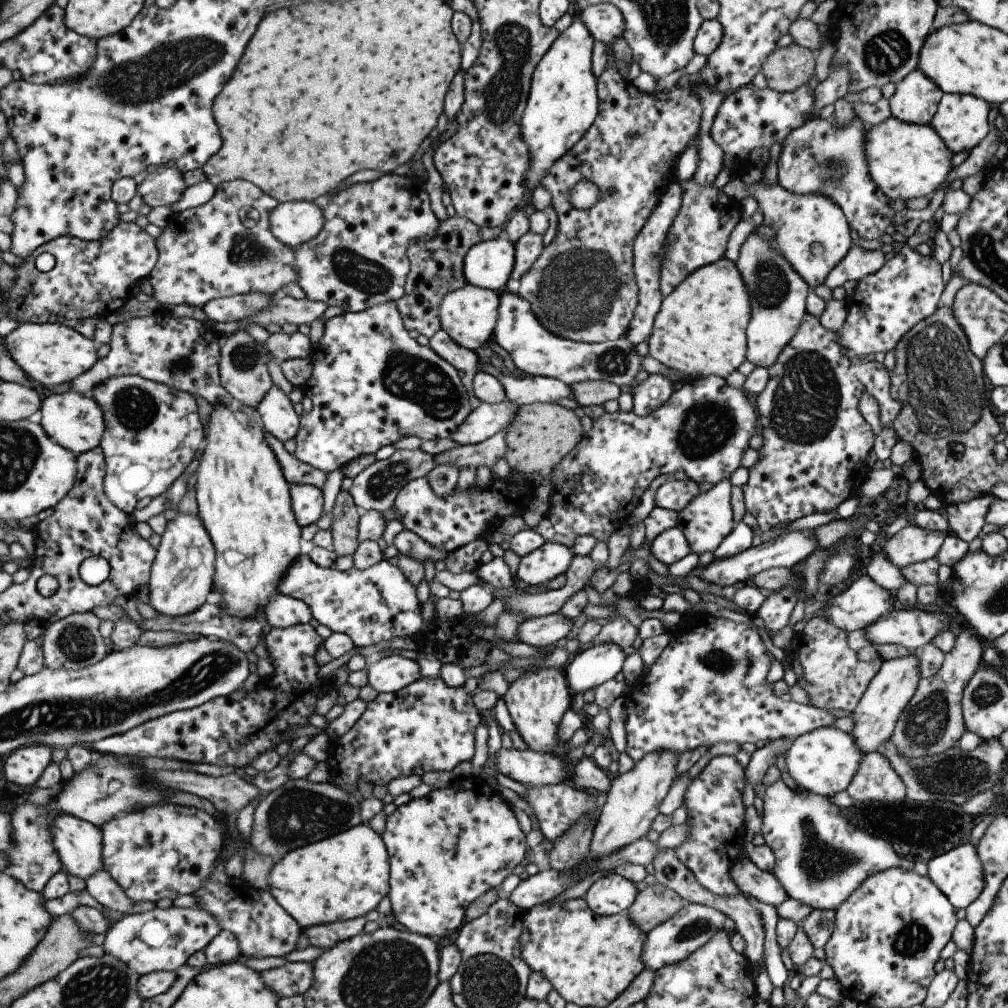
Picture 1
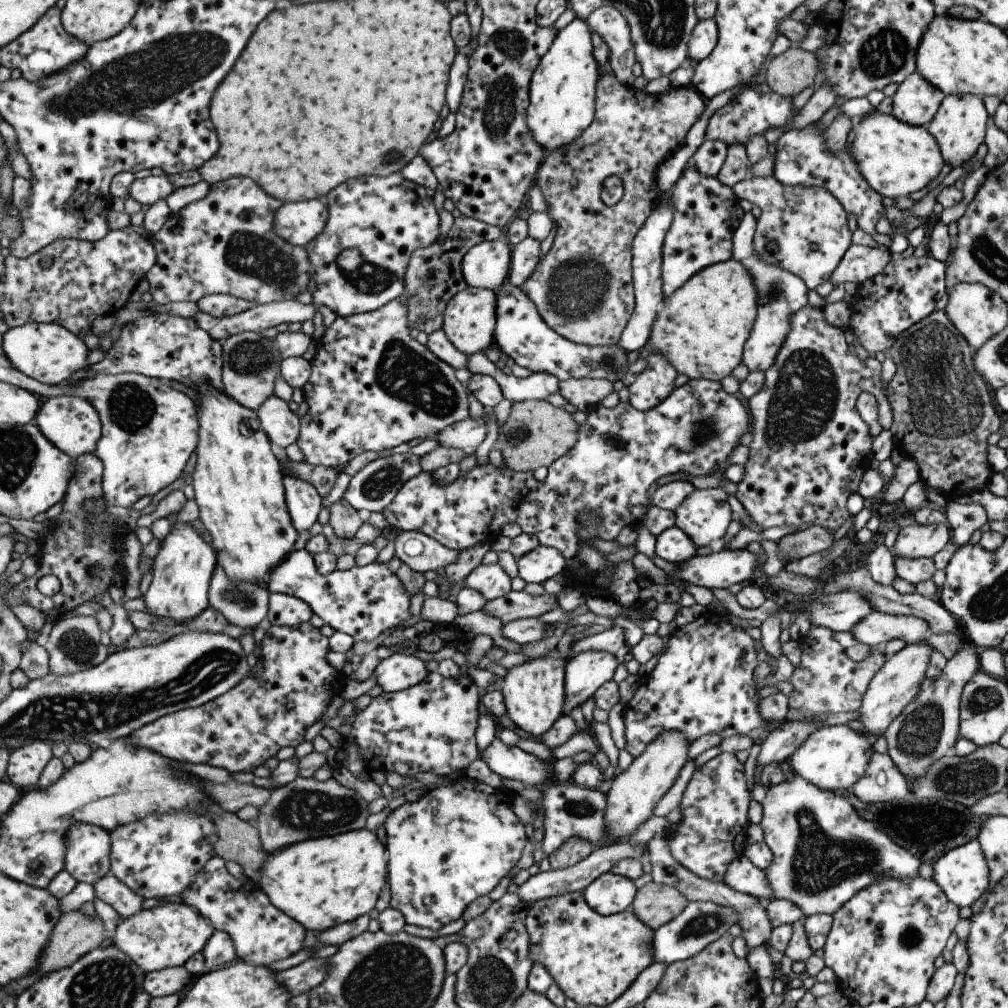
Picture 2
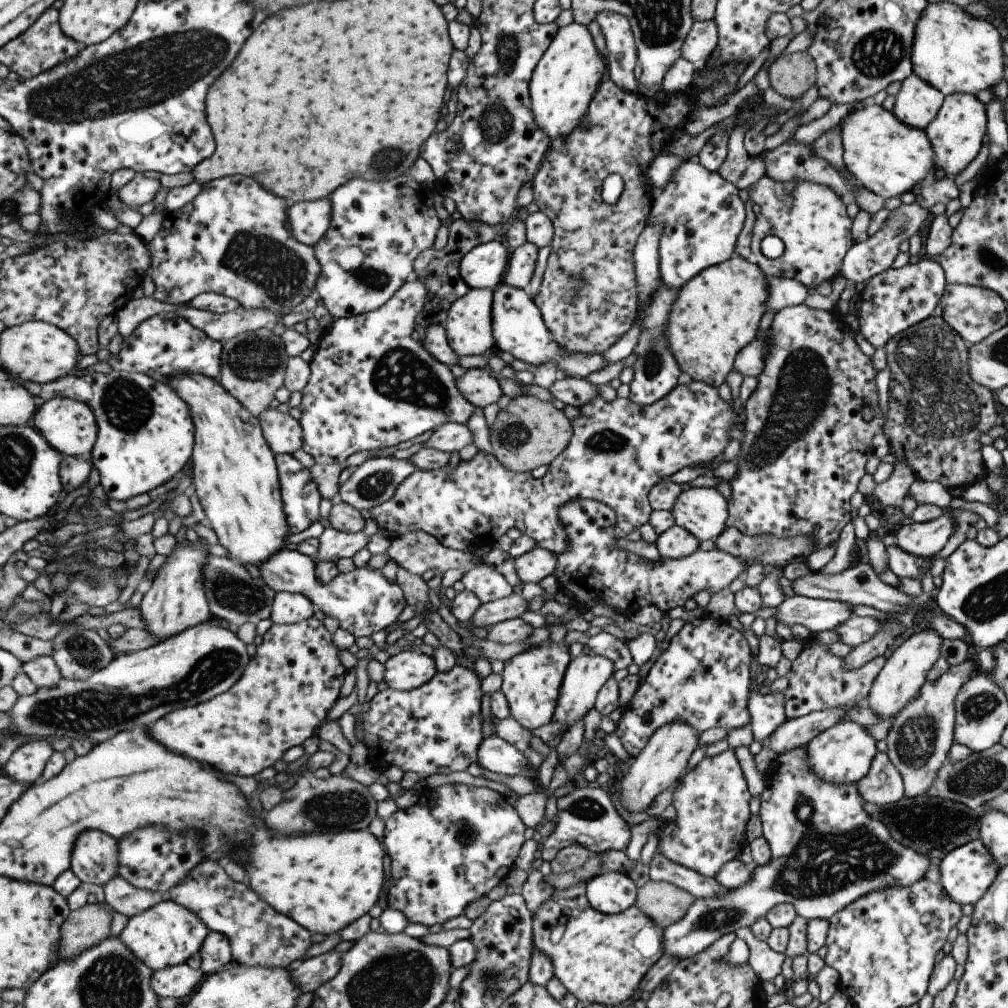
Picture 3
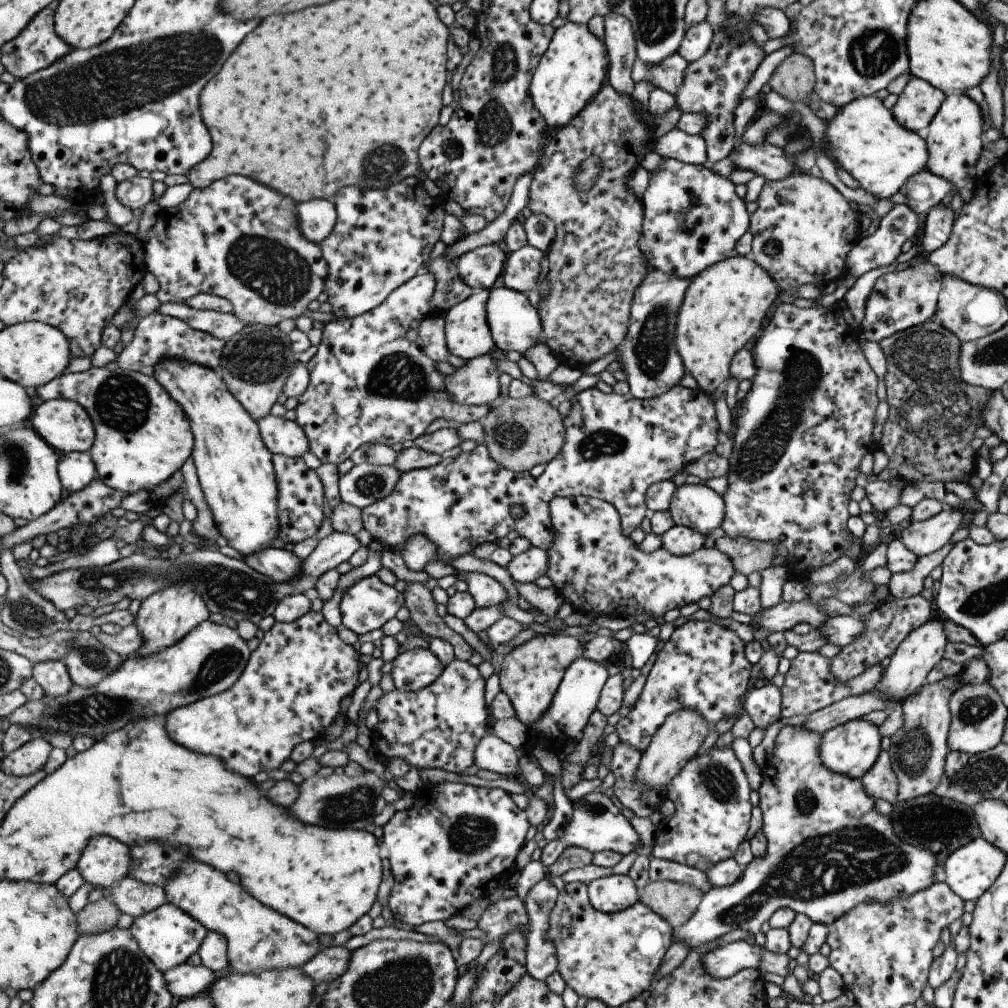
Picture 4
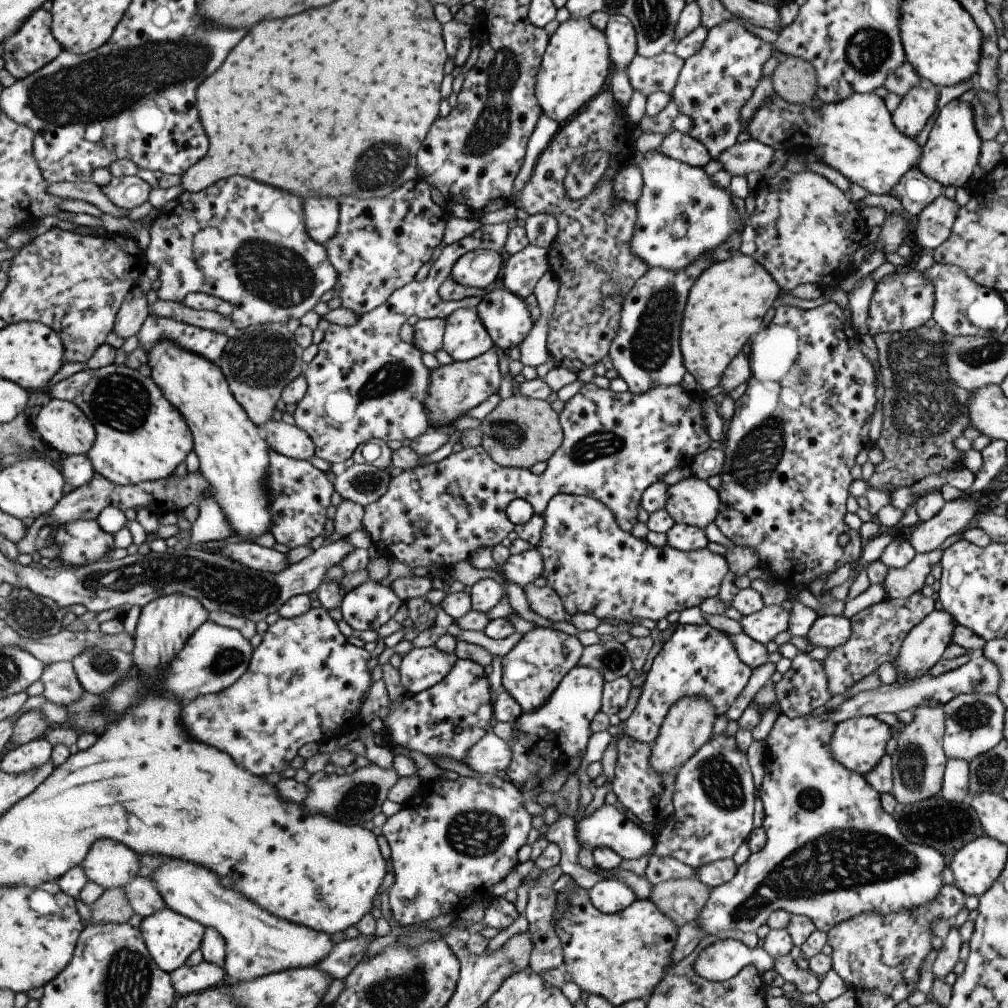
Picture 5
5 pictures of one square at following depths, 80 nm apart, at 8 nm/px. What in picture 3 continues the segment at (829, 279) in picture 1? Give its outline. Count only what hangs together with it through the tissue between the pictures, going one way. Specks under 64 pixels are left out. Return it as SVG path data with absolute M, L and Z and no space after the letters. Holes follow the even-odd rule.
M915 202L908 205L901 203L898 207L888 211L884 221L872 236L868 236L862 242L854 242L851 248L845 252L841 261L842 265L839 275L847 280L853 280L854 283L860 283L888 269L893 260L895 260L895 256L899 254L899 249L897 249L899 244L919 232L927 213L929 213L928 210L925 210L924 207Z

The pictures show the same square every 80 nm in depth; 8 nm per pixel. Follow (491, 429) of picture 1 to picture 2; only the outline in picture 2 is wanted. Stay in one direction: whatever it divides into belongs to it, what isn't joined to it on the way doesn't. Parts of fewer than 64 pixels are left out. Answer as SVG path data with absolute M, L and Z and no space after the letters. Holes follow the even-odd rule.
M485 410L482 418L478 420L467 418L446 426L435 436L438 446L446 449L459 449L467 454L473 453L485 438L484 418L487 413L488 410Z

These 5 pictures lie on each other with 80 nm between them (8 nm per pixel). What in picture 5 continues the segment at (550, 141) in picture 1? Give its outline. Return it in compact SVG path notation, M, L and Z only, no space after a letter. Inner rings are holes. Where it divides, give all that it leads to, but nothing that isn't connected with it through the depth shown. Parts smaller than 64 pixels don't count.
M569 18L560 22L548 38L535 75L534 95L540 109L555 122L568 120L571 114L577 114L600 93L609 63L606 38L588 18Z

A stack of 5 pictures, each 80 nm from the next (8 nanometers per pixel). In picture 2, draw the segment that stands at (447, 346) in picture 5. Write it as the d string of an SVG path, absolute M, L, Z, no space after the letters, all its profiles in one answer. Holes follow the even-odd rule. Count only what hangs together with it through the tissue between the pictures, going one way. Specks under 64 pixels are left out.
M466 286L461 292L454 294L446 304L442 325L447 340L466 357L473 353L484 352L494 346L492 330L495 324L495 291Z

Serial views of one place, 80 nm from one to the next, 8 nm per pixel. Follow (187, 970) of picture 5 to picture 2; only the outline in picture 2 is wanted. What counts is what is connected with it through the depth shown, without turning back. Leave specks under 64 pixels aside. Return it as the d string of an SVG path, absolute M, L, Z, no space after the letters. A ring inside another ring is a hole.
M184 966L164 968L153 971L146 976L146 991L152 996L169 996L176 992L183 993L191 984L193 976L184 969Z

